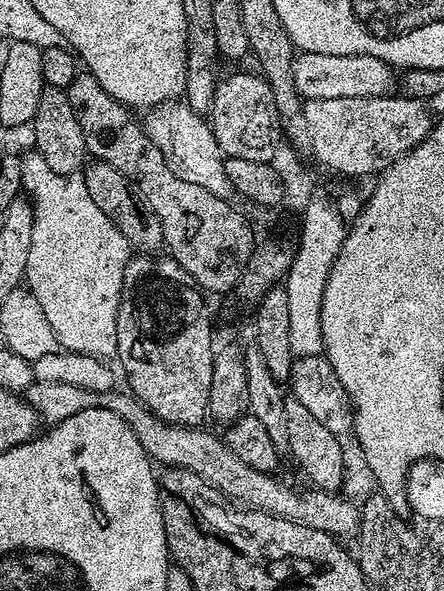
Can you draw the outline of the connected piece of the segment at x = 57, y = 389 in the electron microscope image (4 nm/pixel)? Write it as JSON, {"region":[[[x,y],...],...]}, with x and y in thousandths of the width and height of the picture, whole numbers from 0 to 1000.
{"region":[[[77,645],[59,662],[59,679],[81,692],[83,702],[99,707],[108,717],[124,717],[167,704],[167,697],[185,697],[194,690],[214,687],[241,687],[248,697],[275,704],[284,717],[297,721],[297,729],[311,738],[320,758],[333,766],[345,783],[369,792],[426,795],[455,812],[464,812],[475,822],[486,822],[525,849],[550,860],[595,863],[601,870],[615,870],[628,876],[642,876],[655,883],[678,883],[698,893],[716,893],[725,900],[750,907],[766,904],[804,902],[811,888],[811,866],[804,851],[773,843],[773,834],[741,832],[709,826],[691,826],[673,836],[649,822],[637,822],[613,802],[592,802],[547,778],[536,778],[527,765],[514,755],[502,739],[495,741],[450,721],[394,721],[338,697],[295,665],[245,663],[223,667],[203,663],[194,657],[167,657],[167,650],[113,650],[110,646]]]}

